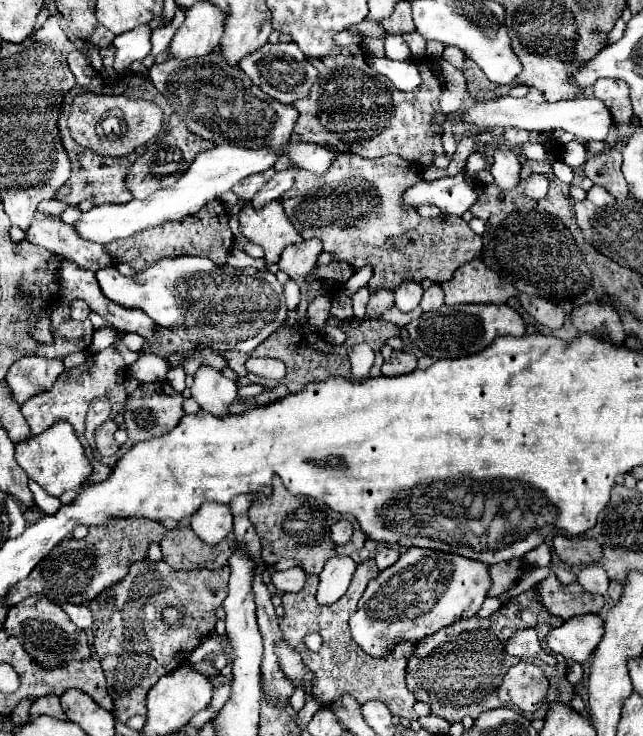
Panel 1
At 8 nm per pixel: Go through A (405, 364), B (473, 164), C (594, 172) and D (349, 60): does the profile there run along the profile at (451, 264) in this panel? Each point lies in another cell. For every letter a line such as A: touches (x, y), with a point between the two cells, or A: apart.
A: apart
B: apart
C: apart
D: touches (379, 156)

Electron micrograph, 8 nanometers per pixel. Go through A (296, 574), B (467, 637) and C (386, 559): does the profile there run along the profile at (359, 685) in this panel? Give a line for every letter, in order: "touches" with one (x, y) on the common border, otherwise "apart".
A: touches (299, 590)
B: touches (406, 681)
C: touches (376, 563)

